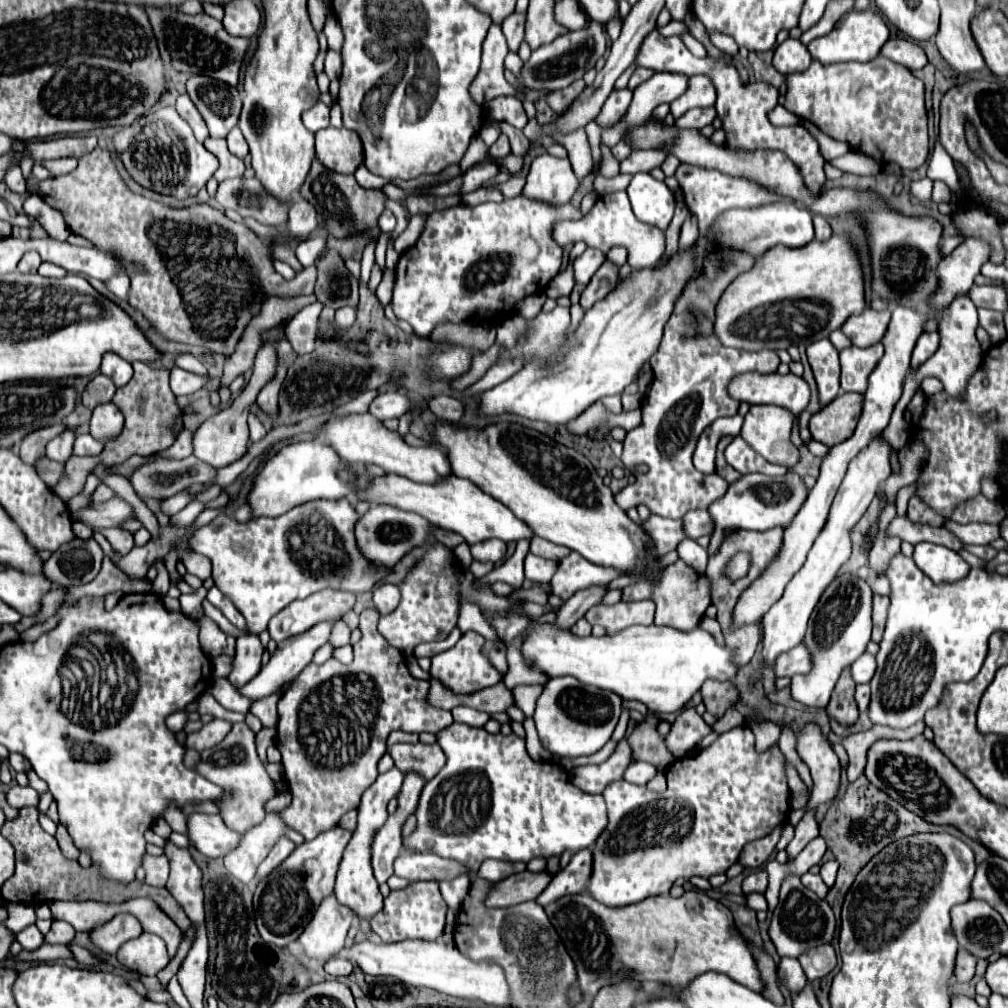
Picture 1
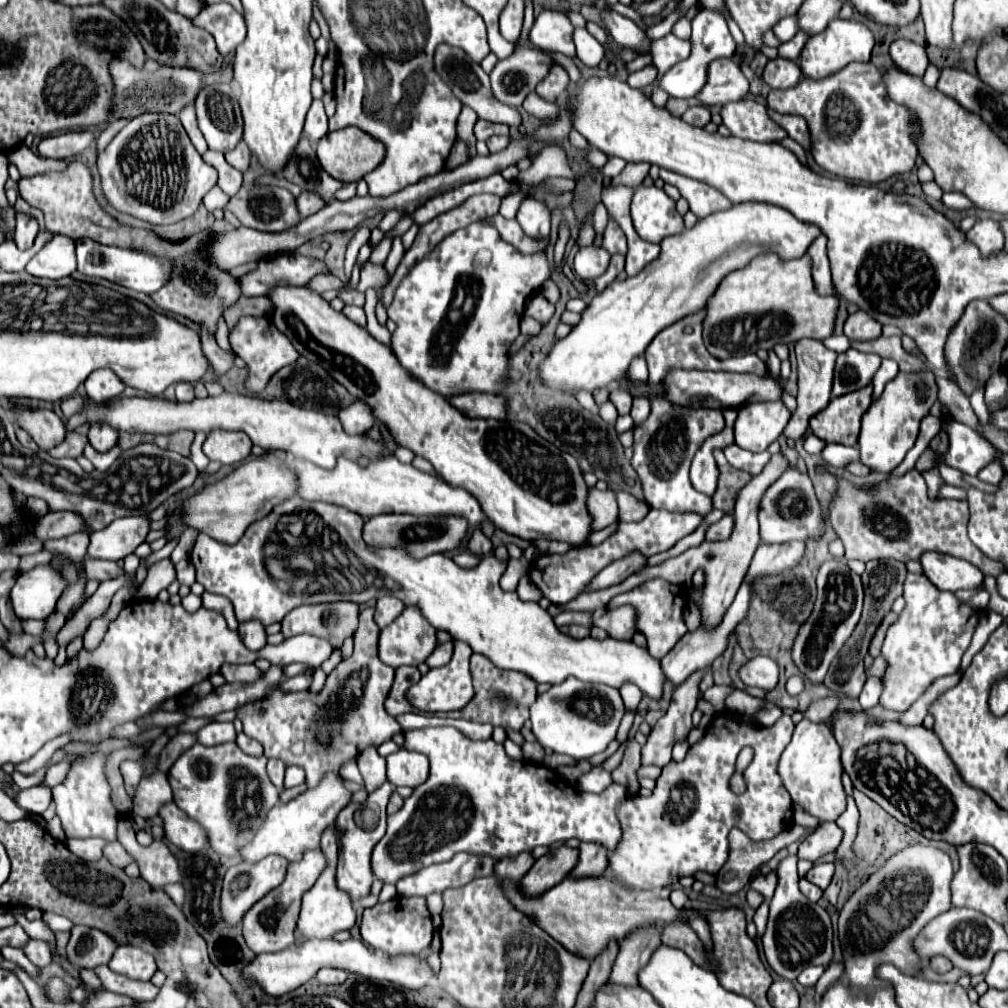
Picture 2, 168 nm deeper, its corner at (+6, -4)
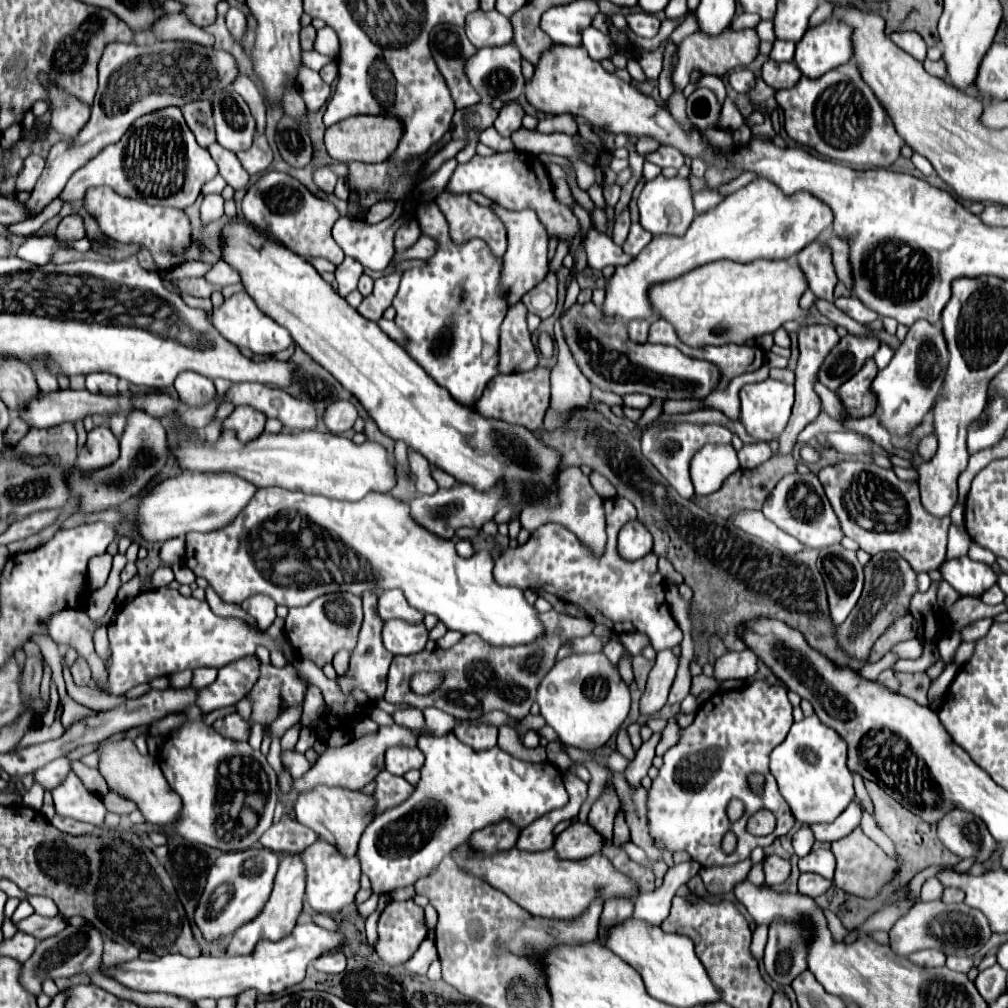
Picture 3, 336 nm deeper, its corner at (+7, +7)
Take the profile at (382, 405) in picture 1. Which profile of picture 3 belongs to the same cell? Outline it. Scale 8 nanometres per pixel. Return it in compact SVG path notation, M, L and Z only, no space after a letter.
M334 401L324 411L324 425L334 435L340 435L344 431L350 431L354 427L354 421L358 419L358 411L354 403L350 401Z

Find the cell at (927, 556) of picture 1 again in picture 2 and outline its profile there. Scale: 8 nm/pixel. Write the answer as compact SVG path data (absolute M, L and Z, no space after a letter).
M925 552L921 554L921 566L925 576L941 590L957 592L957 590L975 590L983 582L983 572L973 564L953 558L941 552Z

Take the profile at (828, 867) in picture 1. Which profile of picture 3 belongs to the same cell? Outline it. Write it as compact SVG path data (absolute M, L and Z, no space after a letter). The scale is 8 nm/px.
M816 849L816 851L810 851L806 857L800 859L798 867L800 871L810 871L810 873L818 873L826 879L832 879L834 877L834 855L832 851L828 849Z

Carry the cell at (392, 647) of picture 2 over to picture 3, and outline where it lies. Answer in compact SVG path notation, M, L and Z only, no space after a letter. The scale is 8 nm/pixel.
M400 619L386 621L384 631L384 647L392 655L412 655L420 653L428 641L428 631L424 625L410 625Z

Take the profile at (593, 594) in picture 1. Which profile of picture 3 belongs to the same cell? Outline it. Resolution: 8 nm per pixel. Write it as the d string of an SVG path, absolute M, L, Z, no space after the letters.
M638 519L630 521L628 525L624 525L620 529L618 551L628 561L644 557L646 553L652 551L652 535L650 535L650 531Z

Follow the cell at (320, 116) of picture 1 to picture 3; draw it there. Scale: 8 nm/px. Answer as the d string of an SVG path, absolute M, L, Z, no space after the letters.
M300 65L300 79L296 81L296 89L308 111L318 111L330 97L330 85L322 81L318 71L312 71L304 65Z

